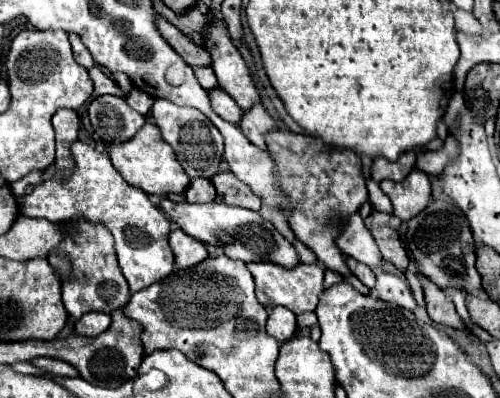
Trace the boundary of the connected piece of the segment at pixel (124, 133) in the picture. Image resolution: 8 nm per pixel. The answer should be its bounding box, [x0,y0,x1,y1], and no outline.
[87,95,145,143]

